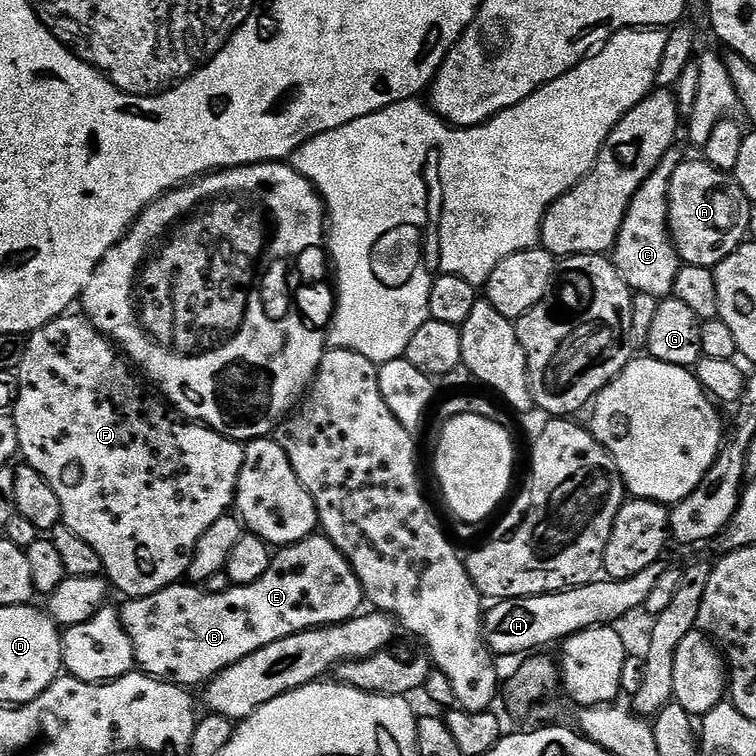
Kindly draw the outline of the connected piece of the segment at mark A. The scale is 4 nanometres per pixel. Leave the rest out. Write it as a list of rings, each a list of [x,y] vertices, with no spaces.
[[[685,160],[674,170],[668,195],[668,226],[684,264],[714,268],[747,237],[752,202],[735,177],[705,160]]]

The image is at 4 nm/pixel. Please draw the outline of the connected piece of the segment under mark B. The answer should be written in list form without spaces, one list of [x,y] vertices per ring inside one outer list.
[[[181,582],[179,584],[171,584],[170,587],[158,590],[149,596],[128,598],[123,602],[125,603],[124,608],[121,607],[119,609],[119,614],[126,634],[130,634],[130,642],[134,646],[134,654],[136,655],[139,671],[149,676],[155,676],[157,680],[166,680],[169,684],[181,686],[193,686],[192,684],[204,686],[207,685],[209,680],[214,679],[219,672],[234,666],[234,662],[242,662],[242,658],[254,654],[254,650],[256,650],[256,588],[250,588],[249,584],[231,586],[224,593],[210,593],[205,591],[203,587],[191,582]]]

